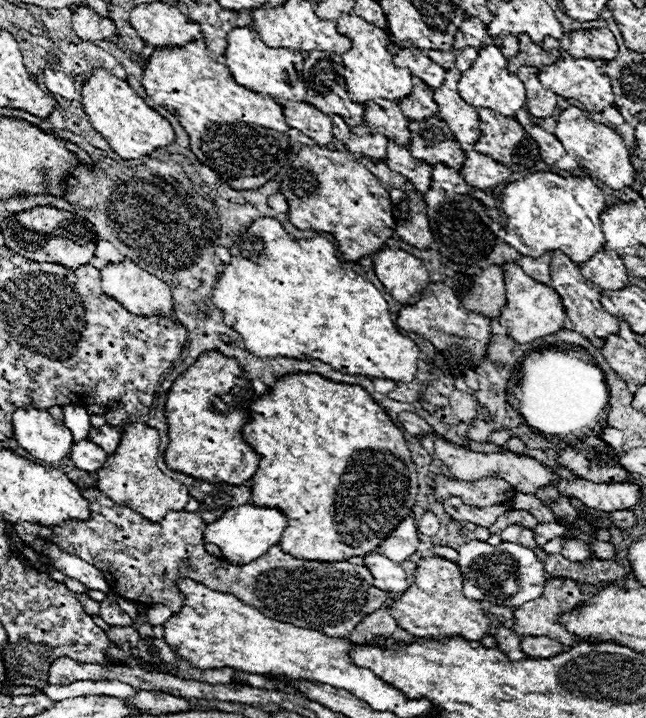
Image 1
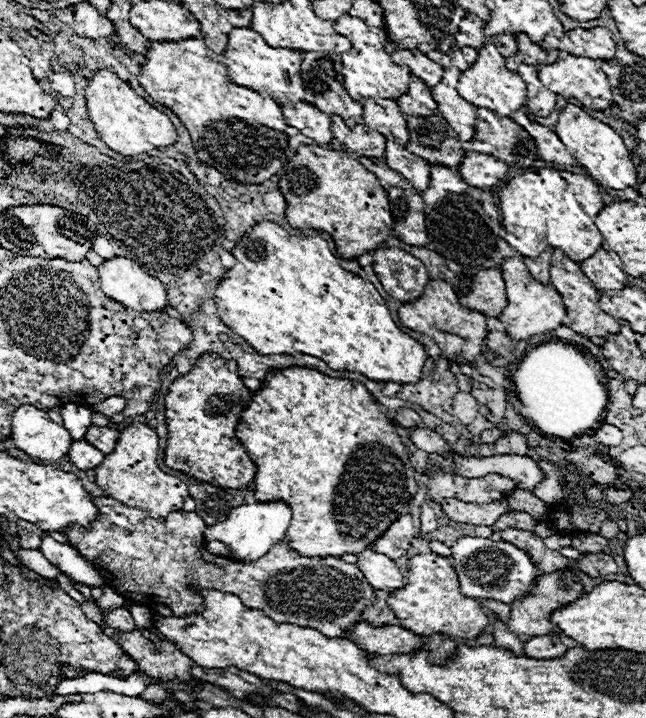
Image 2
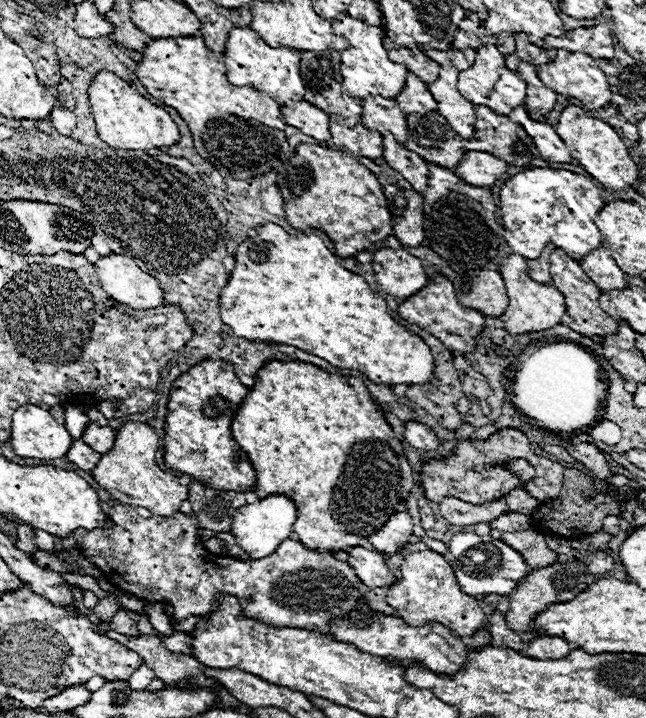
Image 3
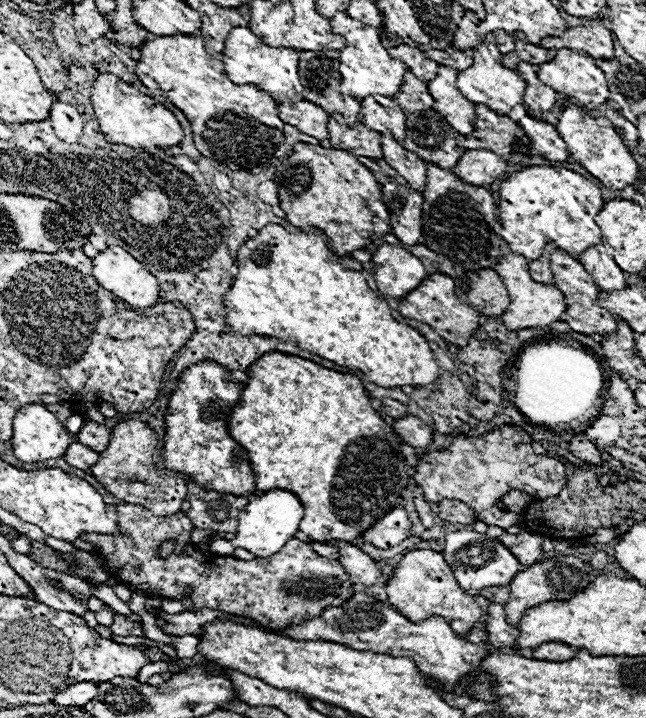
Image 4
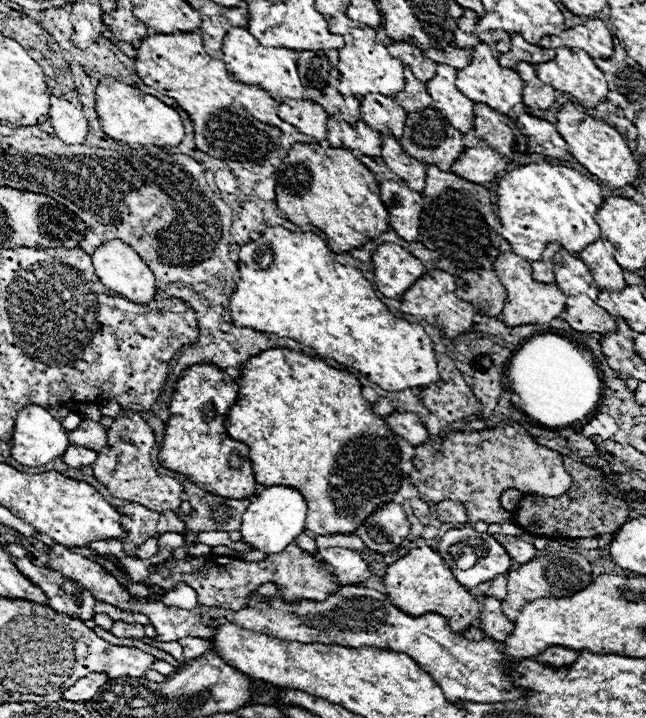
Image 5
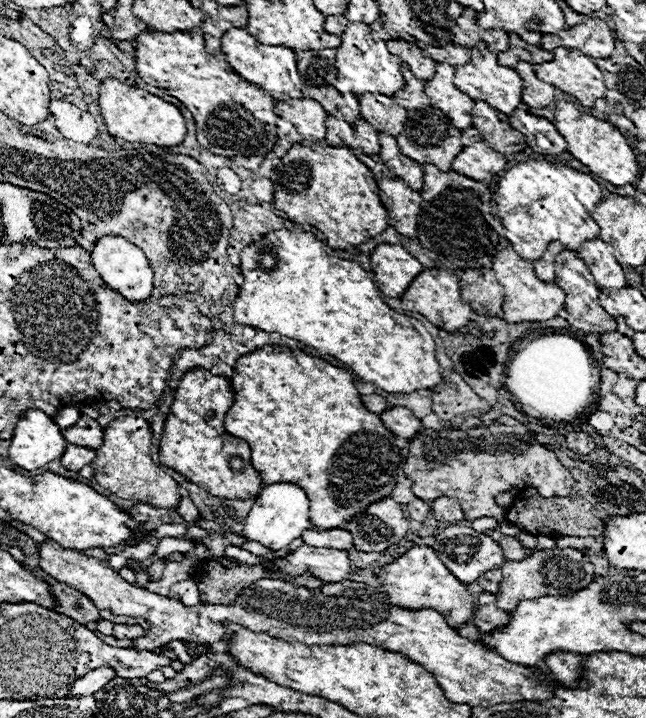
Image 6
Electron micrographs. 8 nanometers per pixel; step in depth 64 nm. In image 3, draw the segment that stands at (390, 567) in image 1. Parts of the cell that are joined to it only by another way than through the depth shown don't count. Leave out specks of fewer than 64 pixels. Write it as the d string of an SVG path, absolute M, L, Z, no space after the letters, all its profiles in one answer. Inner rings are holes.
M352 548L348 564L354 566L358 578L368 586L368 588L390 588L396 584L394 572L386 564L386 556L376 550L366 550L366 548Z

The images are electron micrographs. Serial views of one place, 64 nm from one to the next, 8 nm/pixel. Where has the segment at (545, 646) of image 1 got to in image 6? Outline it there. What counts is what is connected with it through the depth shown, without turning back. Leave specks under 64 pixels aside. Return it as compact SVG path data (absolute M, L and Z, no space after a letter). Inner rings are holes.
M552 652L544 658L544 664L550 668L550 672L556 676L556 680L572 686L578 682L578 674L580 674L580 664L582 664L584 656L582 654L574 654L574 652Z

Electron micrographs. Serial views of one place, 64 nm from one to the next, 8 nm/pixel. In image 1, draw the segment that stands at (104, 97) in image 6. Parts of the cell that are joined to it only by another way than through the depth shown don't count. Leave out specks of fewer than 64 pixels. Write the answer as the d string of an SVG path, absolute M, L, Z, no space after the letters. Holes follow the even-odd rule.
M96 68L82 88L82 106L96 132L104 136L108 146L126 160L150 156L156 148L164 148L174 142L174 130L164 116L152 110L126 80L116 78L104 68Z

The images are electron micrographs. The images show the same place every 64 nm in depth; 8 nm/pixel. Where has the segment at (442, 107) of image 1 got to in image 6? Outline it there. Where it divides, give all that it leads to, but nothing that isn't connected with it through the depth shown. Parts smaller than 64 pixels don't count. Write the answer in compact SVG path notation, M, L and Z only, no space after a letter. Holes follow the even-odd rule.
M438 62L436 74L426 80L426 94L432 98L432 106L440 108L458 130L472 128L474 100L454 86L454 66Z

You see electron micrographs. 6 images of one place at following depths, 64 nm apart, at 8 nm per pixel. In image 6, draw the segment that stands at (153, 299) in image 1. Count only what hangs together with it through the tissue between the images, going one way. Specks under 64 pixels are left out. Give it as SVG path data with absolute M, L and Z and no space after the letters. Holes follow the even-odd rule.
M122 236L100 238L92 250L92 264L94 264L96 272L100 274L100 278L104 280L104 284L108 288L112 288L114 292L126 296L126 300L142 302L152 296L152 288L154 288L152 268L148 264L144 252L138 246L134 246L132 242L128 242L126 238L122 238Z

